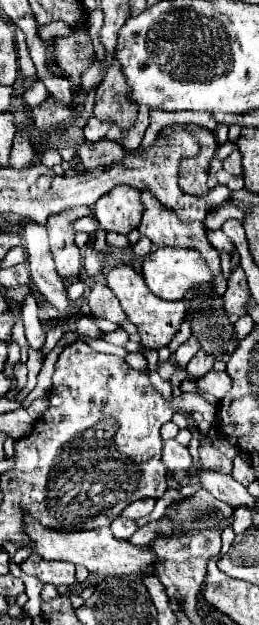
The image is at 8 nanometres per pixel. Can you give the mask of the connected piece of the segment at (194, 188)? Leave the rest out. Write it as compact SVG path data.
M201 146L197 157L186 157L180 161L180 189L188 195L204 197L208 195L208 163L210 157L214 155L214 150L206 149Z

